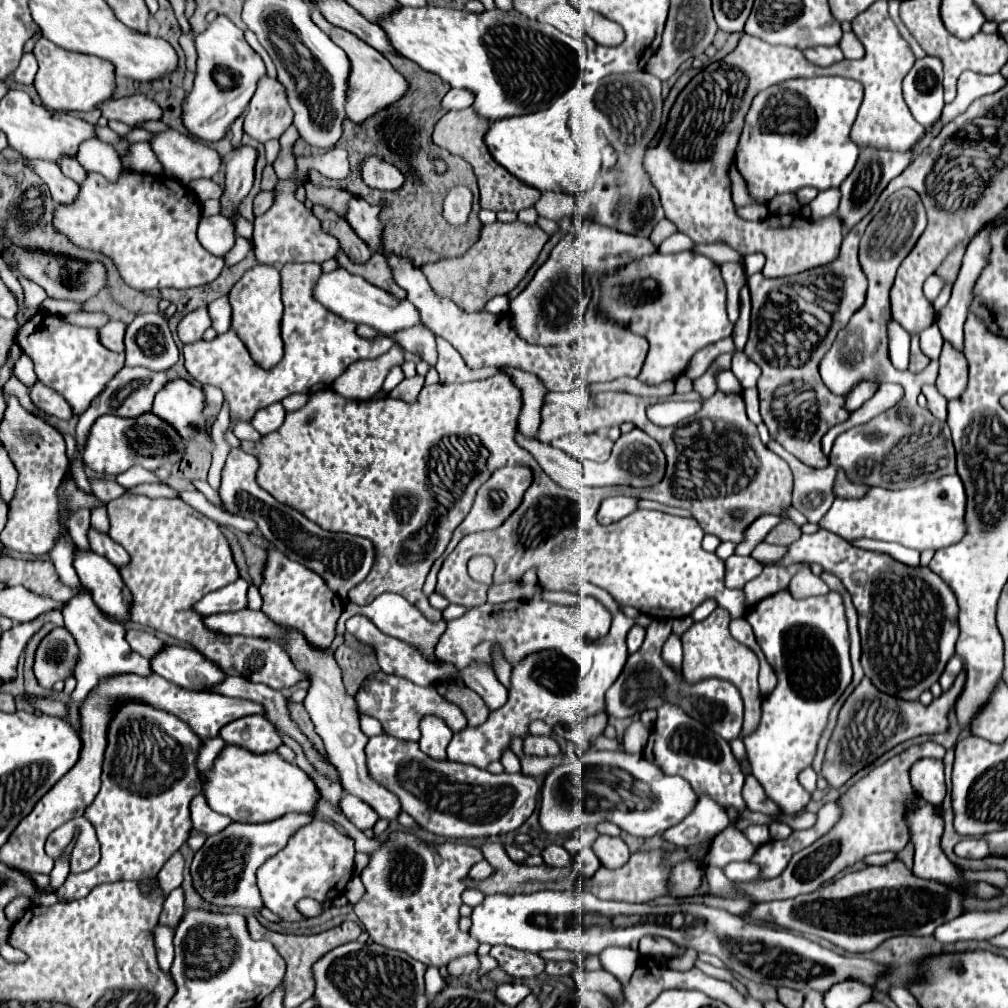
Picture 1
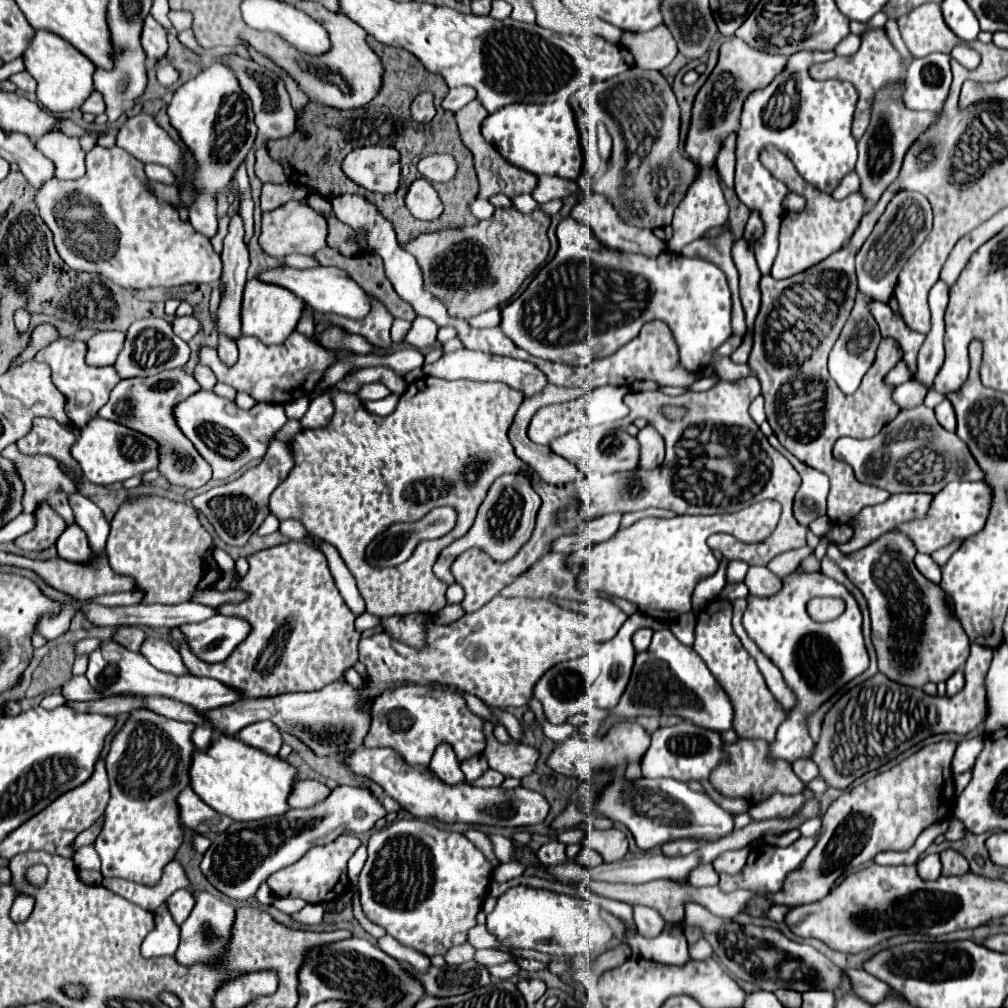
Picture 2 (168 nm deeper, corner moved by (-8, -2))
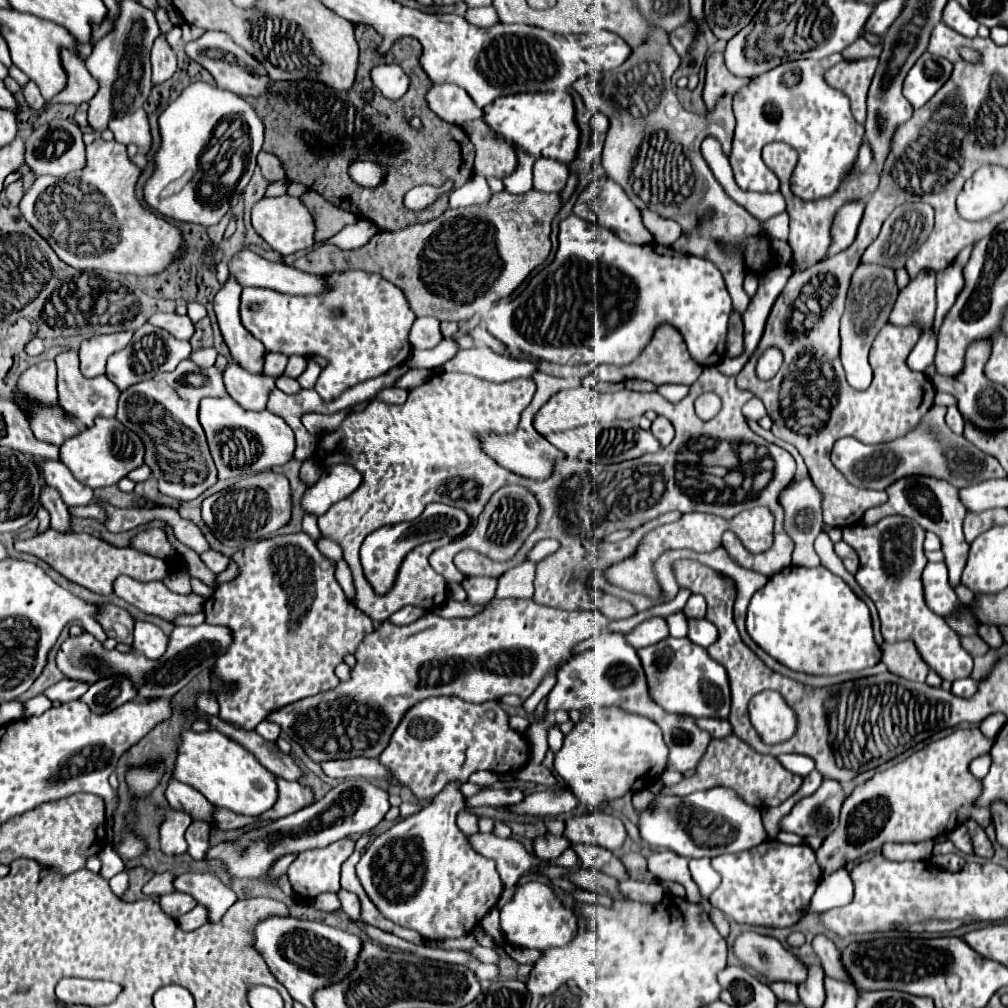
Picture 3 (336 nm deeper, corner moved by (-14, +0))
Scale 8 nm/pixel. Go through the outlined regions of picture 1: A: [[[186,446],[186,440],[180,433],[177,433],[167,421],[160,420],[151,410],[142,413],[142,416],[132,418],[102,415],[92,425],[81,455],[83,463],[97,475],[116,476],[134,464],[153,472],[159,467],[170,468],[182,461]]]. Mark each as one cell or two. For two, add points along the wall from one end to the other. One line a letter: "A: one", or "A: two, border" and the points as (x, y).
A: one

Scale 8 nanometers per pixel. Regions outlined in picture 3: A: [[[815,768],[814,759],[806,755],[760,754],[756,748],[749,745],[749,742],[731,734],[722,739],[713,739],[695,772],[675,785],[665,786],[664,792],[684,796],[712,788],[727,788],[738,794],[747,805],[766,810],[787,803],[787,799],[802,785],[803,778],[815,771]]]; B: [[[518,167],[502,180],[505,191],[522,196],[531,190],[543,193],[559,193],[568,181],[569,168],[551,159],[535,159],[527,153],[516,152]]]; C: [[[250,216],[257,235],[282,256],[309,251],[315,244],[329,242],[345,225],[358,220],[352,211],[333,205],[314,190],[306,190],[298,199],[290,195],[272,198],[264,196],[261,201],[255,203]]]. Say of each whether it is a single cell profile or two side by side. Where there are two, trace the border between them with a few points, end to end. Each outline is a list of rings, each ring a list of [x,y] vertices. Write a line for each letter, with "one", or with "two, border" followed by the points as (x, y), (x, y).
A: two, border (777, 756), (790, 771), (803, 777)
B: two, border (535, 159), (532, 165), (533, 189)
C: two, border (299, 197), (302, 204), (313, 216), (315, 223), (313, 238), (315, 243)

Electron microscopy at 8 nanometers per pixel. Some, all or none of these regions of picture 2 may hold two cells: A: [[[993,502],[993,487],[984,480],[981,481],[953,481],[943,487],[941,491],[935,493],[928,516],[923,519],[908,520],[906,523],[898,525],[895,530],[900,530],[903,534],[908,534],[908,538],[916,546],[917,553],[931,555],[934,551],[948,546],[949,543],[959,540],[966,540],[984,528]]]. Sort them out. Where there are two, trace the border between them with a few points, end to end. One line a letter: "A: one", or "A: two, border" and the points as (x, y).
A: one

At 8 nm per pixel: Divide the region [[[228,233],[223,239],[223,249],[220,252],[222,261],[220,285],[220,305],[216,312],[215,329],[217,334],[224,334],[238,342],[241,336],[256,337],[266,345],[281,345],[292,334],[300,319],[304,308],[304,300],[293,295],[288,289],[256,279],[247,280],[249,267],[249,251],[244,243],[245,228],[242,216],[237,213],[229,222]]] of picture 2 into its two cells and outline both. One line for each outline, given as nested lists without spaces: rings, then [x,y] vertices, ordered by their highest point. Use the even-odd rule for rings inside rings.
[[[237,213],[229,222],[228,233],[223,239],[223,249],[220,252],[222,261],[220,285],[220,305],[218,305],[218,312],[216,312],[217,319],[215,329],[217,334],[224,334],[238,342],[243,336],[241,331],[241,303],[243,298],[244,286],[247,283],[247,269],[249,267],[249,251],[247,245],[244,243],[245,228],[242,216]]]
[[[256,279],[247,280],[241,303],[241,331],[243,336],[256,337],[266,345],[281,345],[292,334],[304,313],[304,300],[288,289]]]

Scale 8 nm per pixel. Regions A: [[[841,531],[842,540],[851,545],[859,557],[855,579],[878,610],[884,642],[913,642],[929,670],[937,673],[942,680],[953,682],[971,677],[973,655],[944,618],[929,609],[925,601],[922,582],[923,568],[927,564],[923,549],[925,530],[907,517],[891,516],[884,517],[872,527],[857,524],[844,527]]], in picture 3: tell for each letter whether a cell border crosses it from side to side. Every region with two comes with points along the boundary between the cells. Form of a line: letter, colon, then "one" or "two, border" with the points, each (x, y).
A: one

